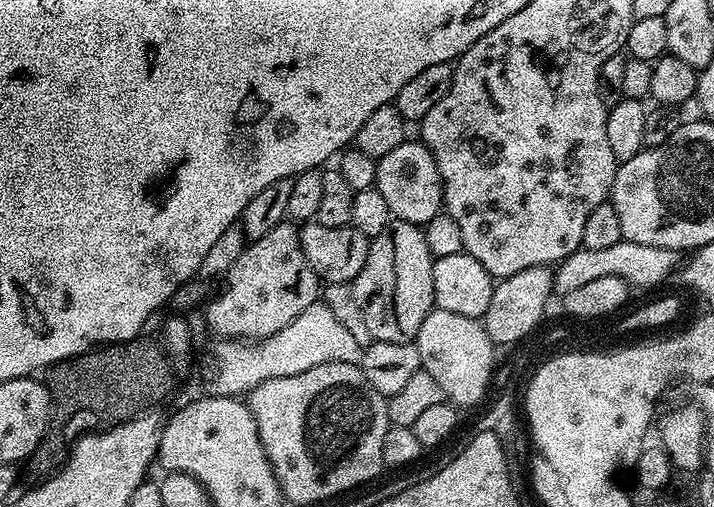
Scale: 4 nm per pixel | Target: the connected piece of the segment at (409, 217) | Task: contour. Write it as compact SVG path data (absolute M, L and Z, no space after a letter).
M406 138L390 154L376 162L375 188L386 198L393 217L411 224L425 225L442 210L444 183L440 180L438 166L427 146L416 138Z

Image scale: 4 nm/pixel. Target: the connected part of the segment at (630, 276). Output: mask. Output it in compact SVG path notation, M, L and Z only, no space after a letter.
M623 239L610 246L609 249L590 250L581 247L560 261L553 273L553 289L557 295L563 296L581 286L586 286L596 278L621 277L631 287L654 286L664 281L681 265L681 253L666 247L643 246Z

